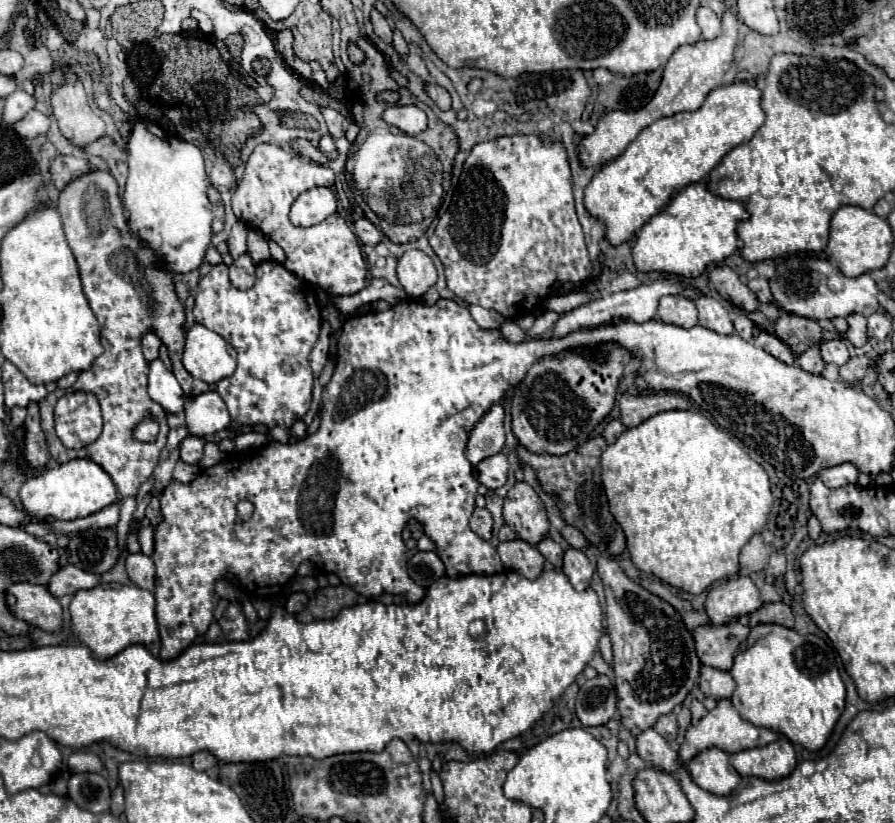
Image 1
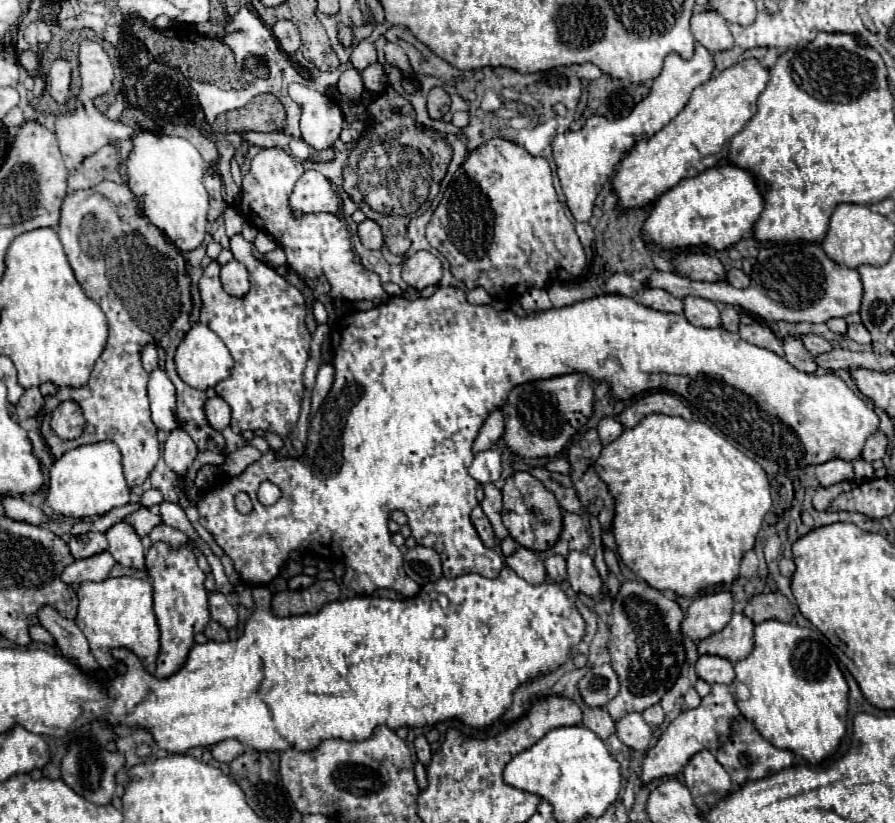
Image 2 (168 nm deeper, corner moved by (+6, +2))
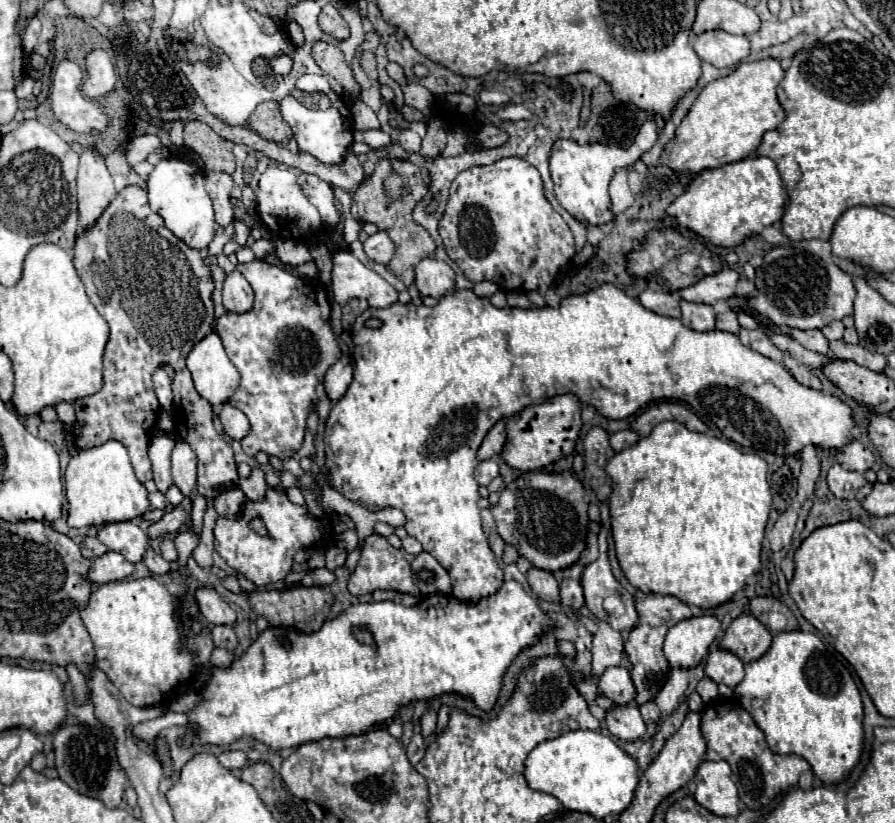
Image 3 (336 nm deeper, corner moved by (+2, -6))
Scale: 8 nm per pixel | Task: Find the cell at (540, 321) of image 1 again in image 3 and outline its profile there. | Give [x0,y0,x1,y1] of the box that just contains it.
[678,269,738,305]

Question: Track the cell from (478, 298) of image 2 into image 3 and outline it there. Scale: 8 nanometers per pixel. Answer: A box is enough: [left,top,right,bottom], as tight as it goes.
[474,281,500,297]

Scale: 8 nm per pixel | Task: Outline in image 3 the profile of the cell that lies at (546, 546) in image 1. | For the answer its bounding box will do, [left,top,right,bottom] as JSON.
[560,579,584,609]

